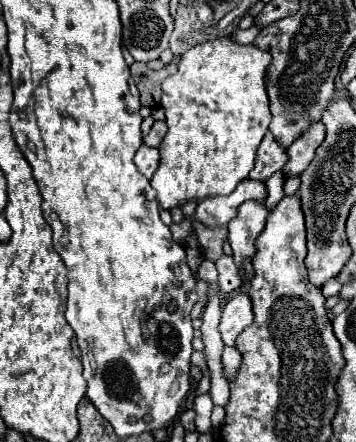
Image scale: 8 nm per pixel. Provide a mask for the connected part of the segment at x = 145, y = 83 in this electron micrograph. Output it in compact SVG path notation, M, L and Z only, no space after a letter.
M134 63L130 65L130 73L132 73L132 79L136 81L138 85L138 91L140 91L140 99L142 99L142 105L146 107L158 107L160 105L160 85L162 81L172 75L176 71L176 65L170 63L158 71L152 71L148 69L144 63Z

